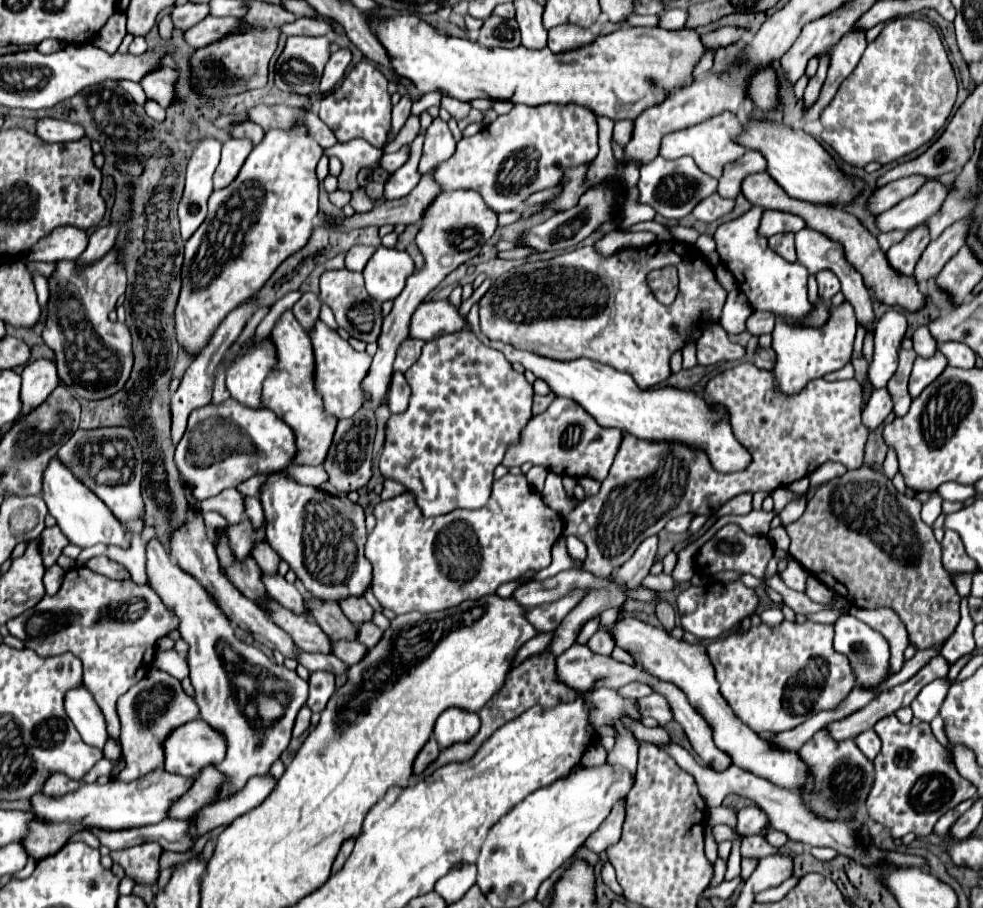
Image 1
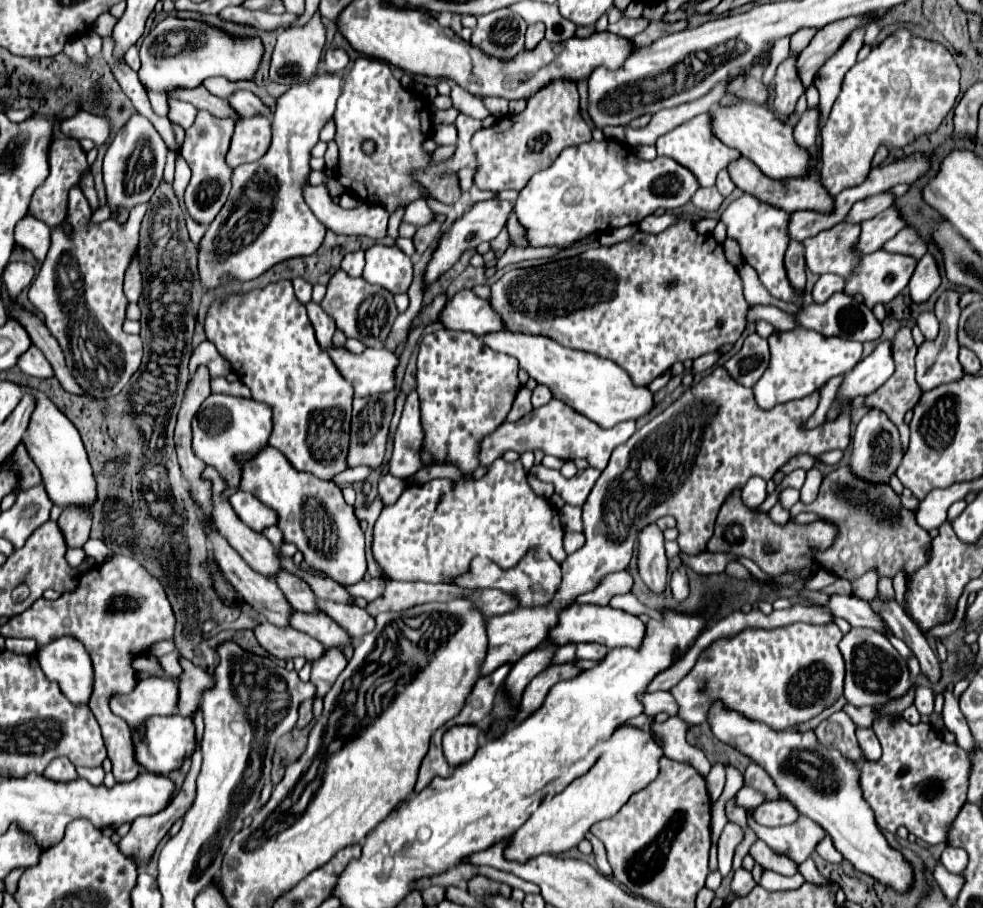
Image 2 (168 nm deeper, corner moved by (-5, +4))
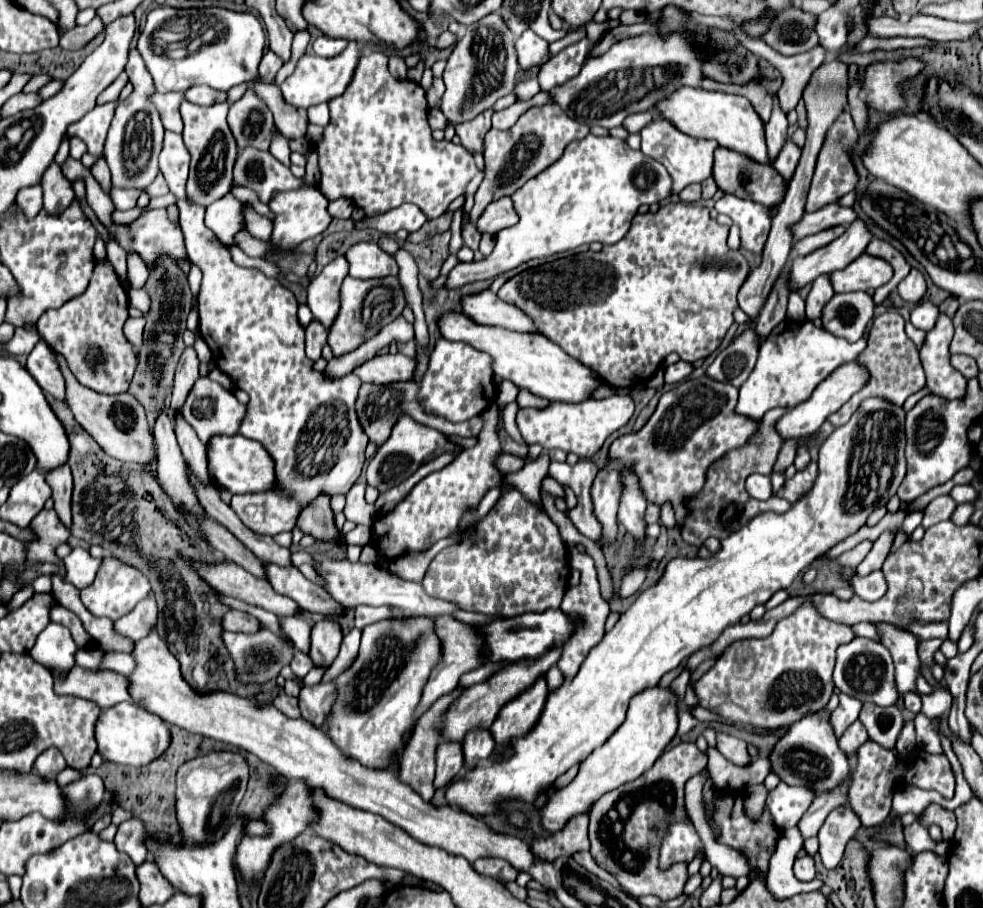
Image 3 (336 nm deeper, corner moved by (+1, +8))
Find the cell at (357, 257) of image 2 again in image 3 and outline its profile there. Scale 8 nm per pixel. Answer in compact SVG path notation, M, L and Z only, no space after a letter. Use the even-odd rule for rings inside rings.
M344 256L332 260L324 270L310 280L308 286L308 306L316 320L320 320L326 328L336 318L336 310L340 308L338 290L342 280L348 276L348 260Z

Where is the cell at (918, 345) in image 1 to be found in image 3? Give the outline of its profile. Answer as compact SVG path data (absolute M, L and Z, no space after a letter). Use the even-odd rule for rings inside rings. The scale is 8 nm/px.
M920 302L920 304L912 310L910 322L912 322L916 328L928 332L928 330L932 330L932 326L936 324L936 318L938 318L938 306L934 306L934 304L930 304L930 302Z

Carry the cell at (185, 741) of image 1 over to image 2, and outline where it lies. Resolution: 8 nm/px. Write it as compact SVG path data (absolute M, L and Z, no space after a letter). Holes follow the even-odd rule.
M178 714L172 716L154 716L146 720L146 726L142 730L134 732L134 758L138 758L140 772L154 772L154 774L166 774L182 766L182 760L186 756L192 756L196 748L196 736L194 736L194 722L192 718L184 718Z

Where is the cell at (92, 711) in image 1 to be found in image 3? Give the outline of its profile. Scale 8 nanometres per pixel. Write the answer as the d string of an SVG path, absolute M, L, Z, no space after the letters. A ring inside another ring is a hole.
M50 622L36 638L36 644L30 650L30 656L38 664L42 664L50 672L54 672L60 680L66 680L68 672L76 666L76 662L74 662L76 652L78 652L78 646L76 646L72 634L68 634L68 630L64 630L64 626Z

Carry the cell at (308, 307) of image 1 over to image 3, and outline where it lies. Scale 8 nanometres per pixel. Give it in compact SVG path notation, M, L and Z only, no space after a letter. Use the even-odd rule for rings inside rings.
M312 320L306 326L306 354L308 354L308 358L318 360L324 344L326 344L326 328L318 320Z

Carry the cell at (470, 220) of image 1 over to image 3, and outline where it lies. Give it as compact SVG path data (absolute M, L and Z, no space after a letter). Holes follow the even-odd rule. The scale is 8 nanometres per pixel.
M508 196L490 202L484 212L480 214L480 218L476 220L476 230L480 234L488 232L488 234L496 234L500 228L504 226L512 226L516 222L516 212L512 210L512 200Z

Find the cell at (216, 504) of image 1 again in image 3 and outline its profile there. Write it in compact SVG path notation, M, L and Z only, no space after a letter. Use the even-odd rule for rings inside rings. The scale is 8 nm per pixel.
M164 132L164 144L160 152L160 172L176 196L176 204L180 208L180 226L184 232L186 252L190 260L202 270L202 286L200 286L200 324L198 330L204 342L212 350L214 364L224 370L236 388L244 390L250 396L248 414L242 422L240 434L252 440L262 442L262 446L272 452L276 462L278 488L262 494L242 494L232 496L230 508L238 514L238 518L256 534L274 536L284 530L292 530L300 508L306 506L316 494L346 494L352 484L358 480L364 466L364 450L368 438L360 430L360 422L356 422L356 390L360 388L360 378L354 374L346 374L342 378L330 378L324 372L314 370L314 362L304 352L304 326L298 322L298 302L296 296L282 286L278 280L266 278L256 268L240 268L230 260L226 248L214 238L212 230L204 224L204 208L188 202L186 196L186 180L188 180L188 162L190 154L182 142L182 136L176 132Z

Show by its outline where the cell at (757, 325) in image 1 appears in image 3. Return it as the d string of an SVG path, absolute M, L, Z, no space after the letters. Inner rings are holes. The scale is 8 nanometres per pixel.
M866 292L834 294L822 310L822 326L826 332L856 342L866 334L866 326L872 320L874 302Z

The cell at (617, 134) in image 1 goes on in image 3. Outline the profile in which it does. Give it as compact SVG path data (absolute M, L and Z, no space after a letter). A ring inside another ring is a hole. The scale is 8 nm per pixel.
M642 112L642 114L628 116L628 118L624 120L624 126L626 126L630 132L640 132L650 120L652 120L652 114L650 114L650 112Z

